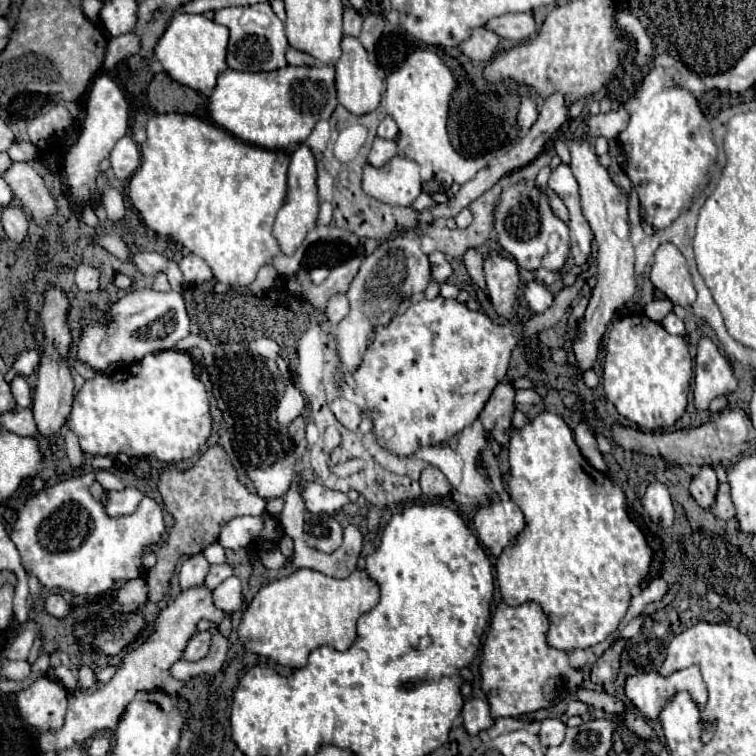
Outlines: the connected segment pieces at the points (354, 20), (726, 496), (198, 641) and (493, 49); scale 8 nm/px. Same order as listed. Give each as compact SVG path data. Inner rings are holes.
M345 7L345 13L343 13L343 31L345 31L345 35L359 37L361 25L363 25L363 17L353 7Z
M719 483L719 489L717 489L717 495L715 495L715 503L711 505L711 511L715 513L715 517L725 519L725 521L735 517L735 507L731 503L731 493L729 493L727 483Z
M209 631L193 635L189 639L185 651L183 651L183 659L187 659L187 661L199 661L199 659L203 659L209 653L209 643L211 643Z
M485 27L473 29L471 37L459 45L459 49L473 61L489 61L497 53L497 47L499 47L497 33Z

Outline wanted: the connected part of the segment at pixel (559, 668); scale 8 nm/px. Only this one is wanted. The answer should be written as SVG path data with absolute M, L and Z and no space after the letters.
M503 601L497 603L479 665L481 691L487 695L495 719L553 707L583 685L583 671L571 667L567 651L547 645L547 631L549 619L535 601L521 603L519 607L511 607Z

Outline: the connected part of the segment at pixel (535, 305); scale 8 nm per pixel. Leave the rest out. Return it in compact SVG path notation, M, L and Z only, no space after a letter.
M525 281L523 283L523 301L531 313L543 313L551 307L553 295L541 281Z

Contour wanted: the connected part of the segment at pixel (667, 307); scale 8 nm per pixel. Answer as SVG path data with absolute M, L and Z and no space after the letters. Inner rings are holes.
M669 299L651 301L651 303L645 305L645 315L647 315L651 321L657 321L657 323L661 323L663 317L665 317L667 313L671 313L671 311L673 311L673 305L671 305Z

